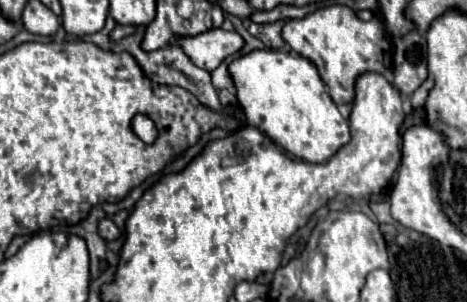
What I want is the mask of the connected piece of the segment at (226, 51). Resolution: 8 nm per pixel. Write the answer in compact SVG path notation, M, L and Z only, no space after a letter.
M210 28L194 38L178 38L176 46L198 66L208 72L218 68L222 60L242 48L244 40L236 32L226 32L222 28Z

